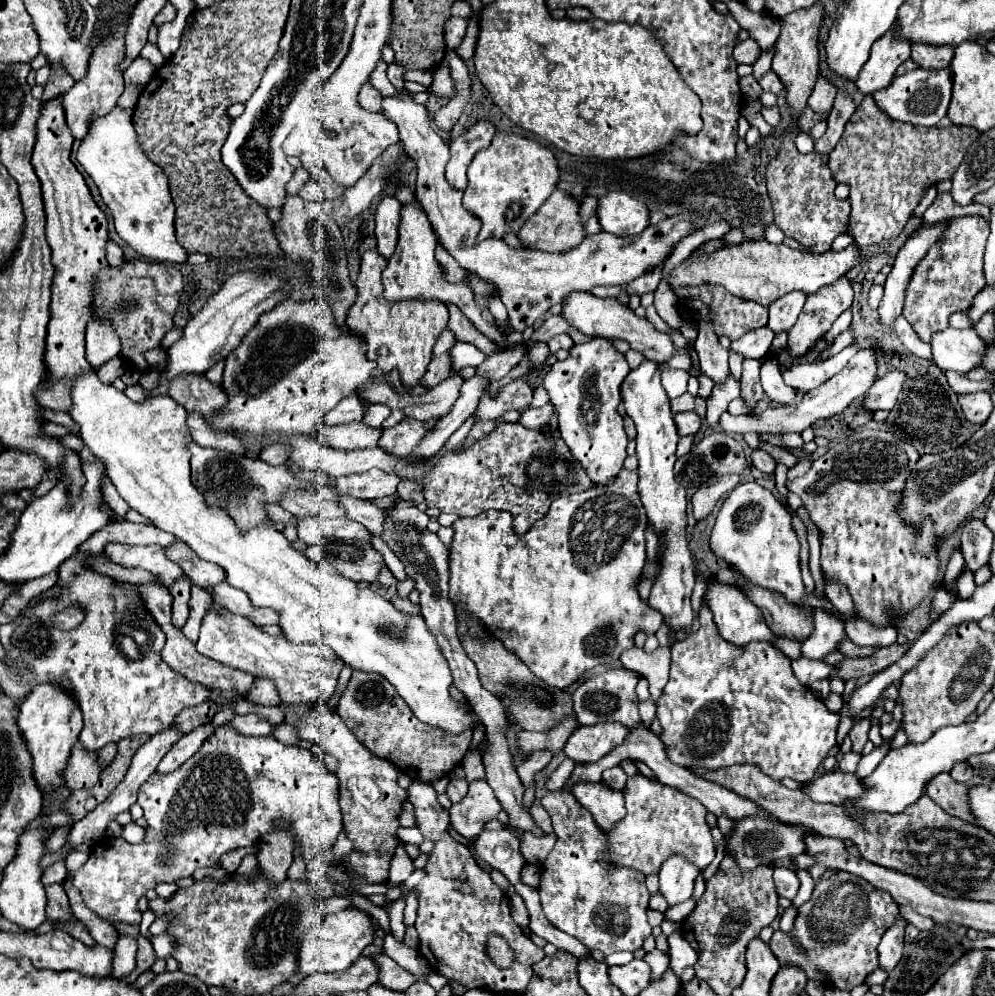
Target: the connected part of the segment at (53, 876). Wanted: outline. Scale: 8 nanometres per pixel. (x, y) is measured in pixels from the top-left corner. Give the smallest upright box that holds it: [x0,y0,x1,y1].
[43,862,67,886]

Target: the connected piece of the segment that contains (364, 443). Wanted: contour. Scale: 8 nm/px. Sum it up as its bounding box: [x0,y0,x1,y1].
[317,422,381,450]

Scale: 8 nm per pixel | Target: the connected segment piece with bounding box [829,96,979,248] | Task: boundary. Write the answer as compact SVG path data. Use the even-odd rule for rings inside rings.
M865 96L863 104L845 124L845 132L837 142L837 148L833 148L833 152L829 154L829 168L833 172L833 178L837 182L847 182L851 188L849 202L853 210L849 218L849 234L855 236L859 248L869 248L895 240L907 224L909 216L913 214L925 188L953 176L955 166L959 166L959 160L963 160L971 140L975 140L977 134L979 132L969 126L923 128L905 122L895 122L883 112L879 112L879 108L875 108L875 100L871 96Z

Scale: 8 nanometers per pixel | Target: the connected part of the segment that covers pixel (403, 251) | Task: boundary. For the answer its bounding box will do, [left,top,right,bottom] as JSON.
[383,204,505,344]

